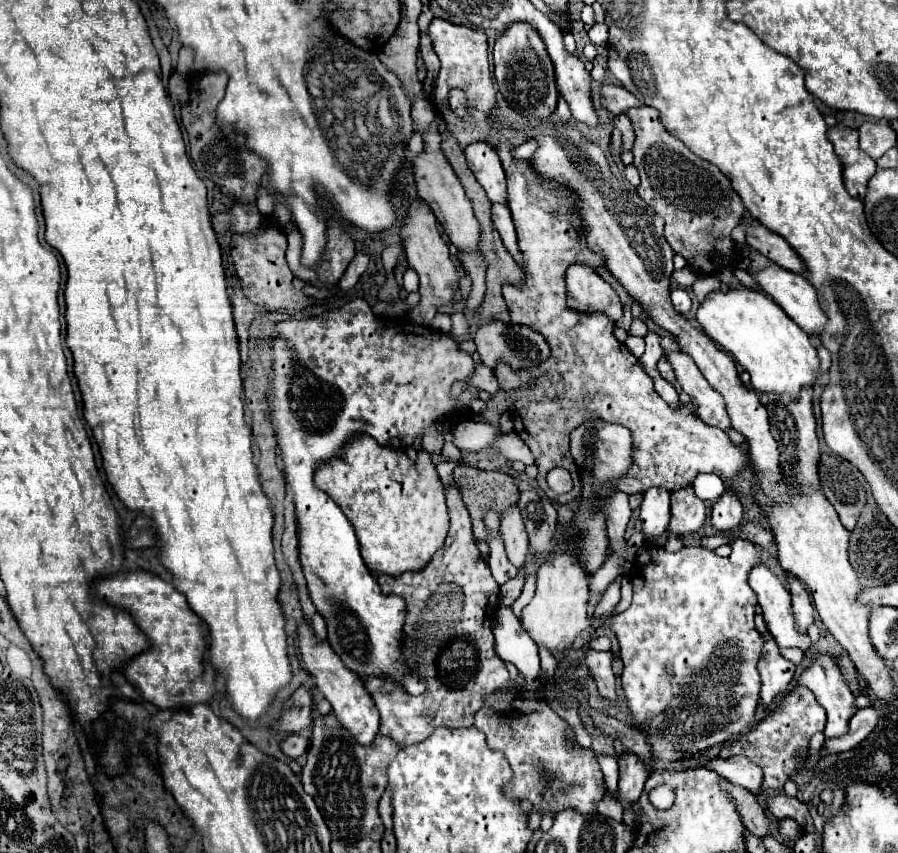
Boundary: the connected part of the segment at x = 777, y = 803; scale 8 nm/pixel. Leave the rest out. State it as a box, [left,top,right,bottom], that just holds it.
[766,792,814,832]

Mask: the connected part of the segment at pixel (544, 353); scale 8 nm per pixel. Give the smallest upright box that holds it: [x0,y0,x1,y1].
[474,326,550,368]

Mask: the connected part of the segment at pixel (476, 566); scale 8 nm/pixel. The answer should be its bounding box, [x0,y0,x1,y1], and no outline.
[366,482,508,748]

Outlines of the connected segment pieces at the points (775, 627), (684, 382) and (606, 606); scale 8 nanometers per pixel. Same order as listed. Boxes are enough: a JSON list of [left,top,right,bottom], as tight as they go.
[[748,564,810,652],[666,352,730,430],[596,578,622,616]]

